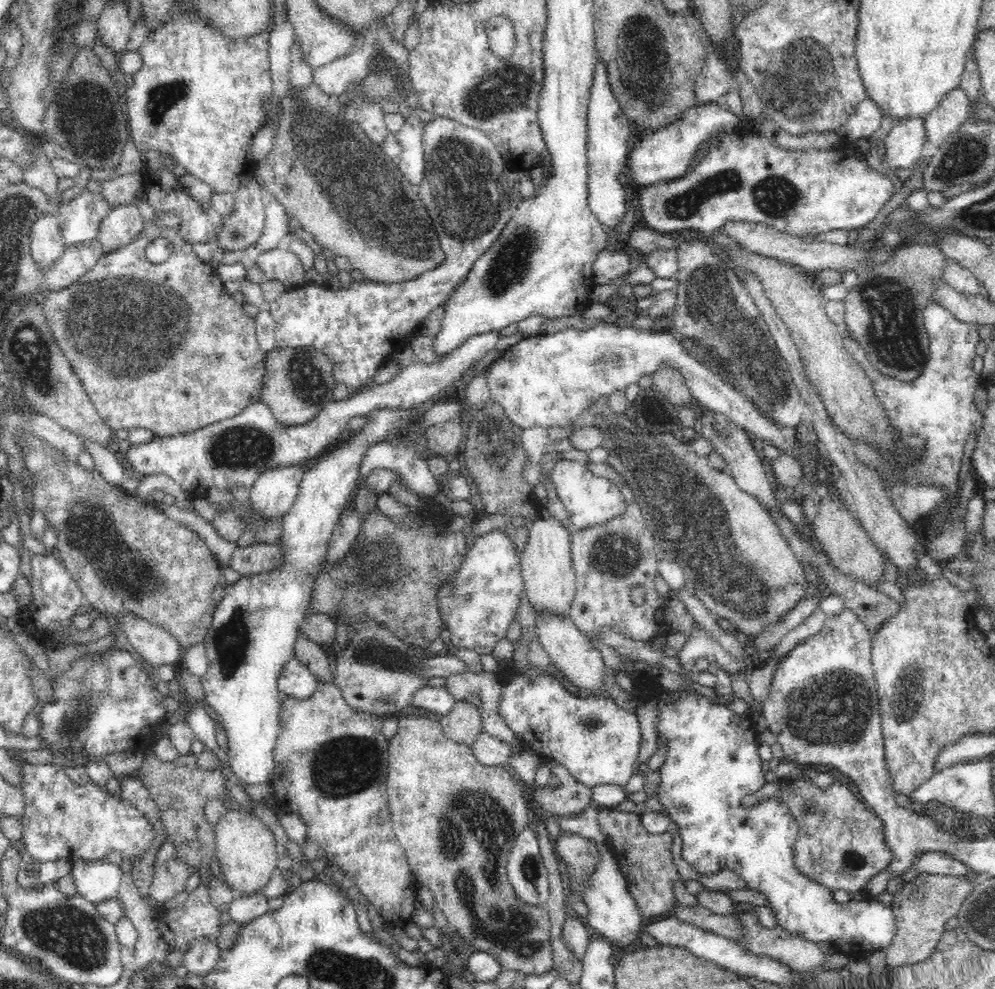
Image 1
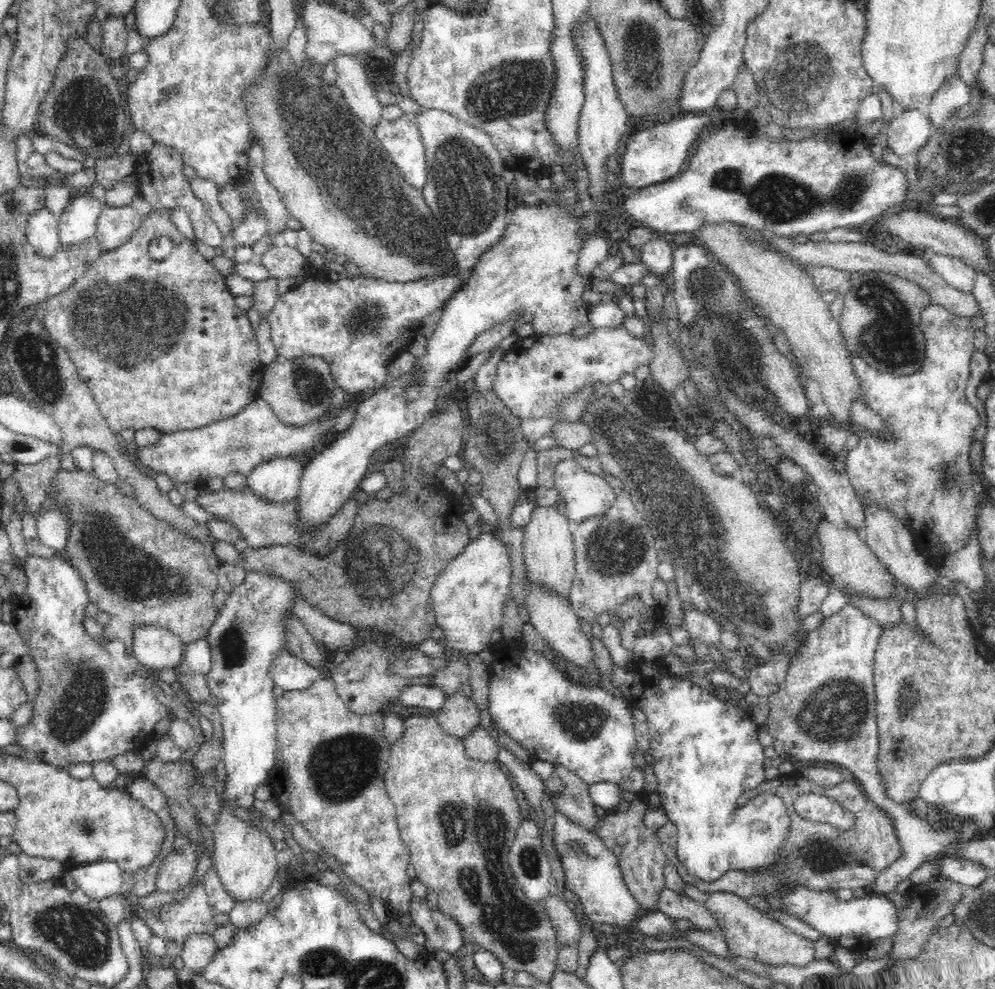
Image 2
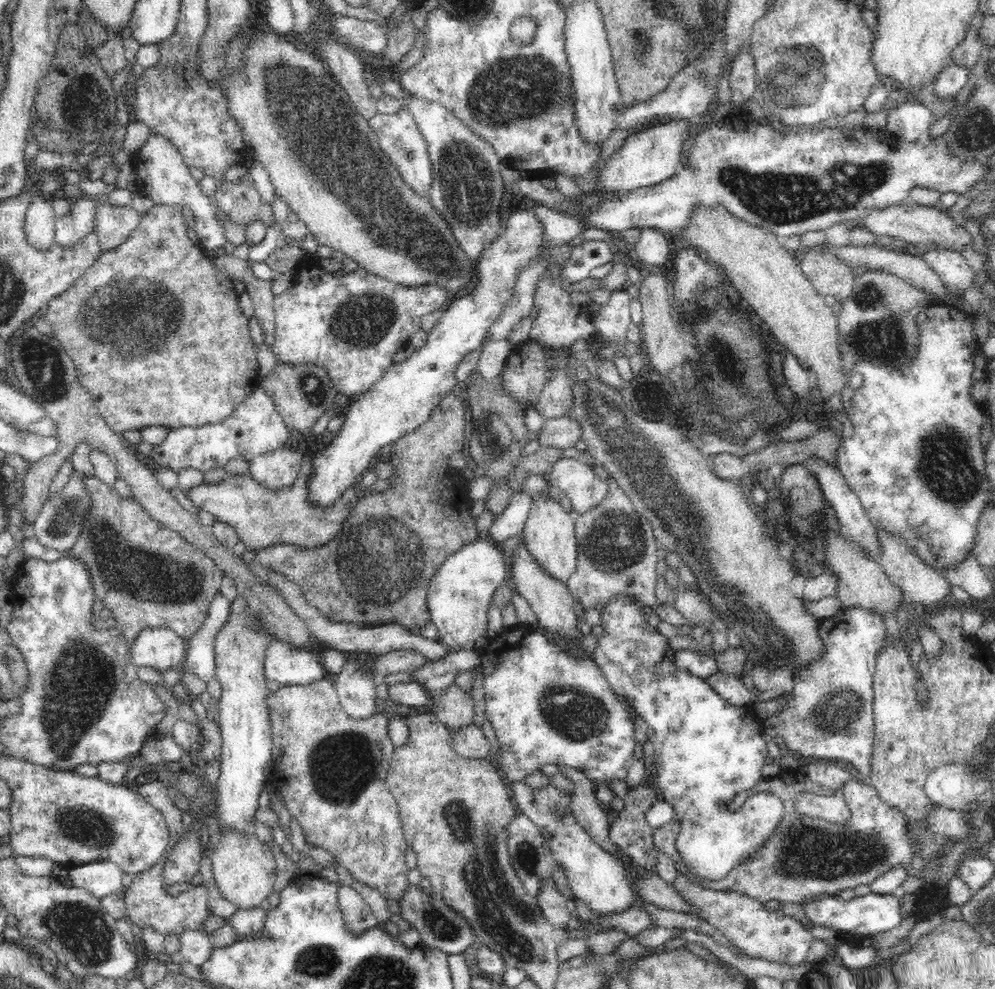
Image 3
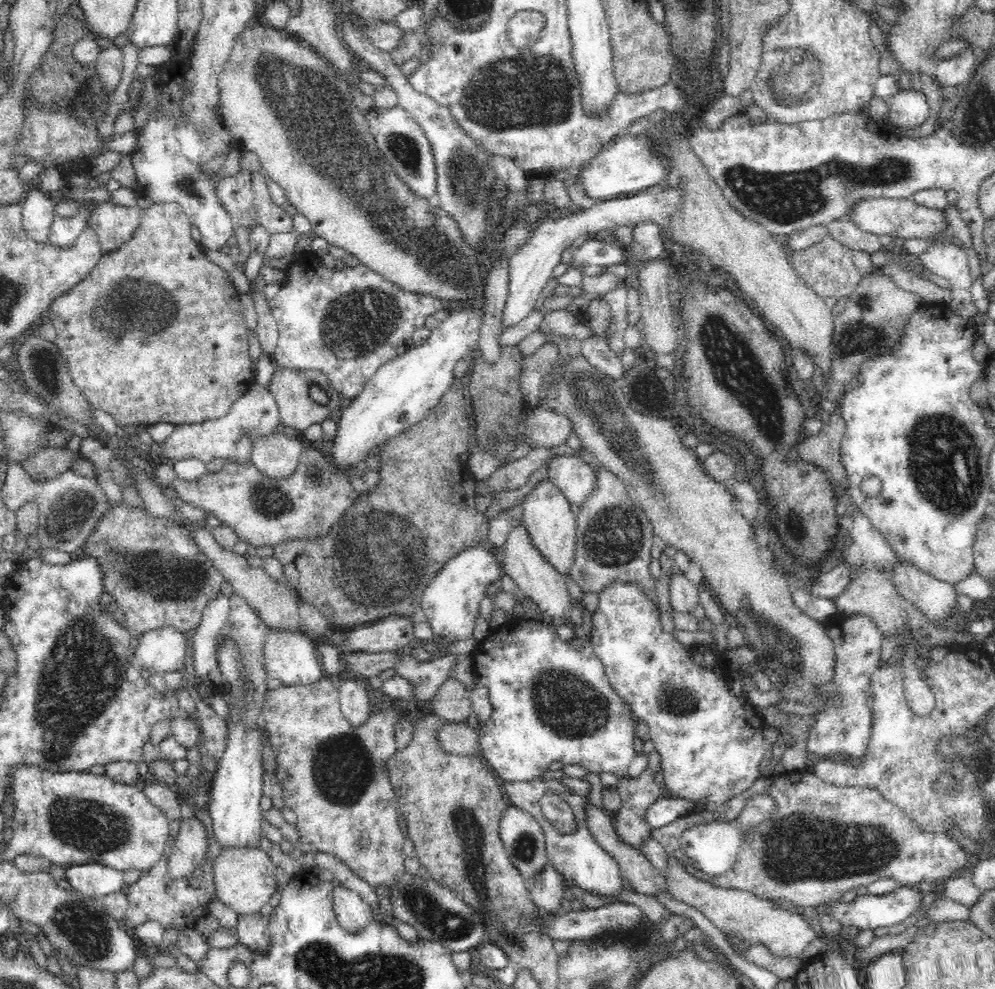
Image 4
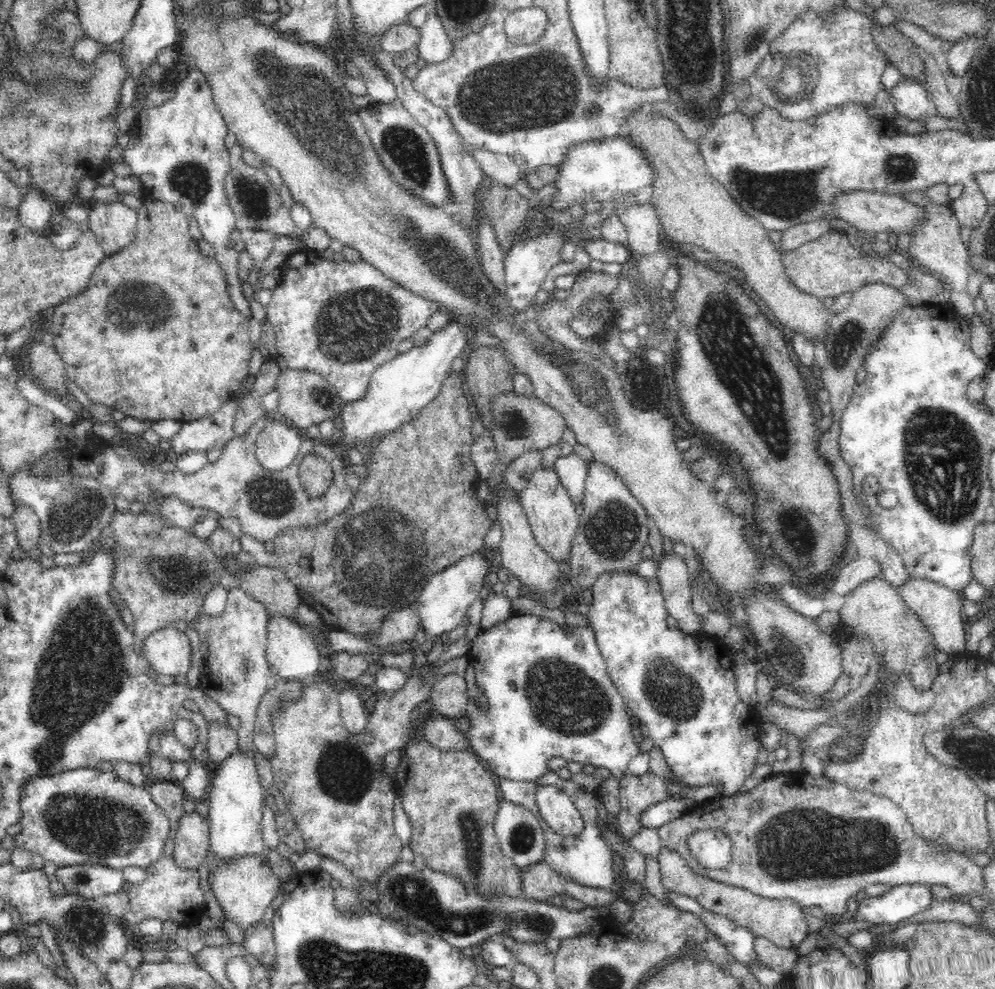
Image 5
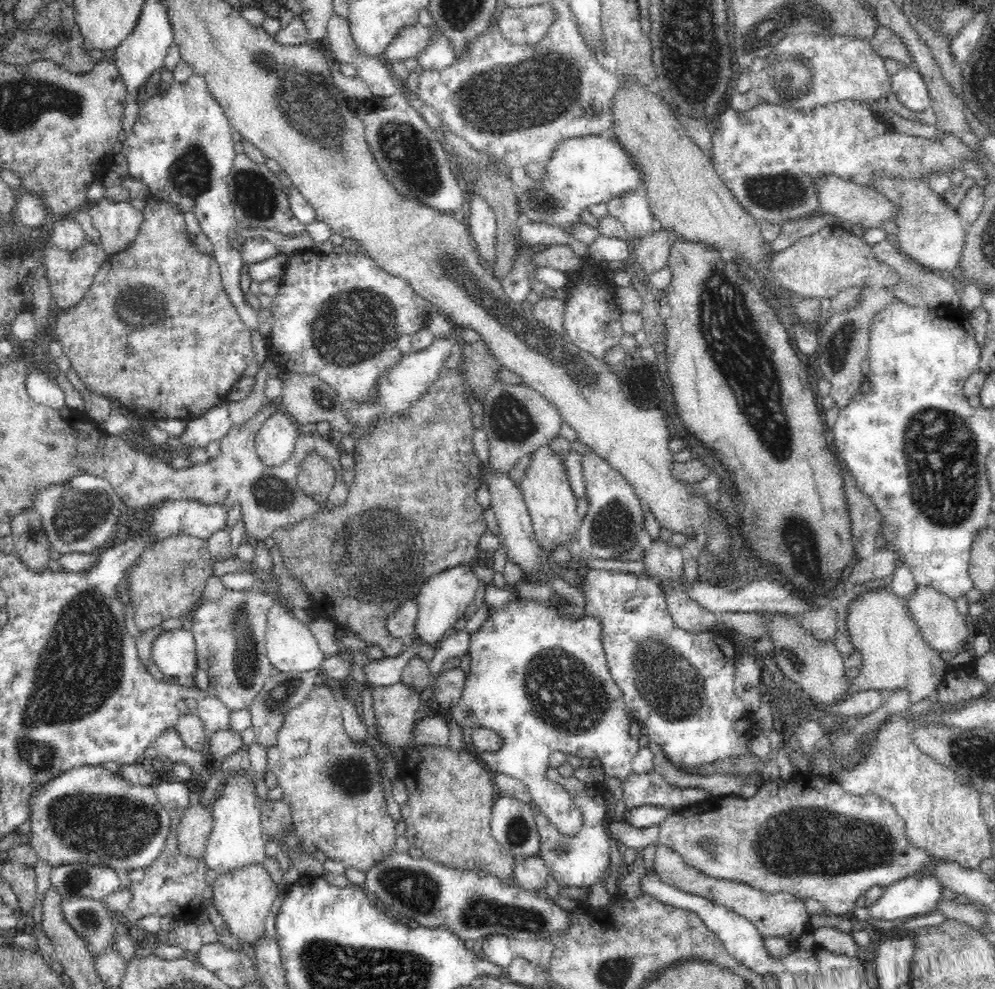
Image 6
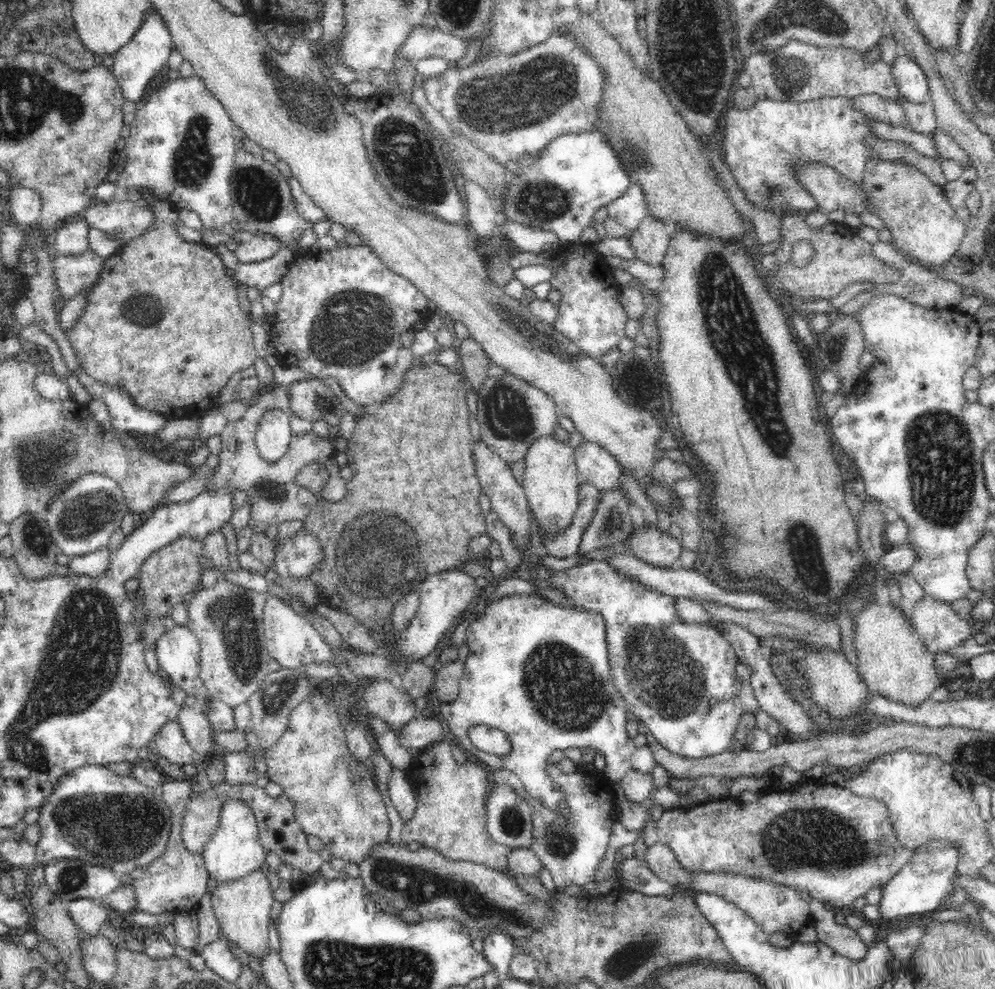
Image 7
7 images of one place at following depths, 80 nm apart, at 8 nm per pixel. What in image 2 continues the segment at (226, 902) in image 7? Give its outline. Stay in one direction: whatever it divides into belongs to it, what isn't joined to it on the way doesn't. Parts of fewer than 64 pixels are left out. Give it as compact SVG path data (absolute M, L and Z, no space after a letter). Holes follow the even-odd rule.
M222 808L212 826L215 842L213 867L215 868L223 888L236 903L259 901L267 888L272 884L277 873L276 853L273 839L265 830L244 823L232 816L232 811Z

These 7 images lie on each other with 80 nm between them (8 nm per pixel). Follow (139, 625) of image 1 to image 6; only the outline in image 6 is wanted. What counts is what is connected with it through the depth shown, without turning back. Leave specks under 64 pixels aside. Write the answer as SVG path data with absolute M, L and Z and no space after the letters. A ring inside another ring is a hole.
M181 628L161 632L152 642L151 654L163 676L174 676L177 686L197 688L193 679L197 646L191 631Z

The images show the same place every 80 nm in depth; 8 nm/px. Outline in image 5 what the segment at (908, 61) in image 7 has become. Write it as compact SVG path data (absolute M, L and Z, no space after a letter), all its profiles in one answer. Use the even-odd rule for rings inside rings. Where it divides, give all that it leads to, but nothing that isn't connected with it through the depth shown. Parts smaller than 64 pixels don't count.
M901 76L891 92L896 112L908 120L925 120L927 114L936 112L936 105L927 88L913 76Z

